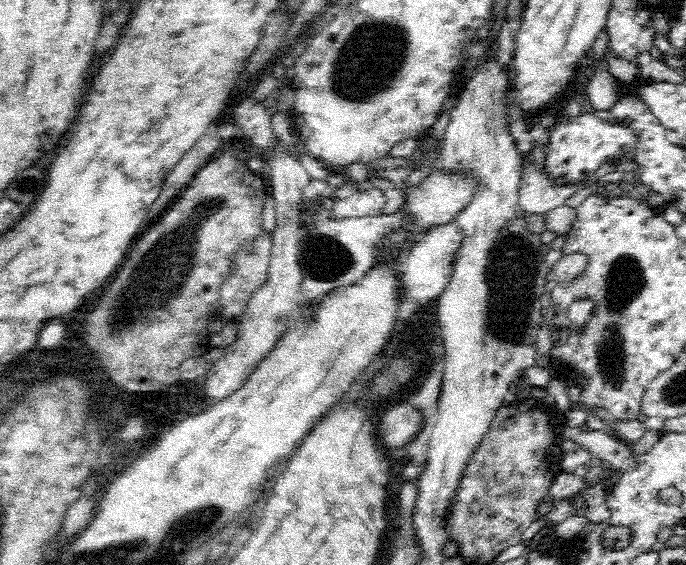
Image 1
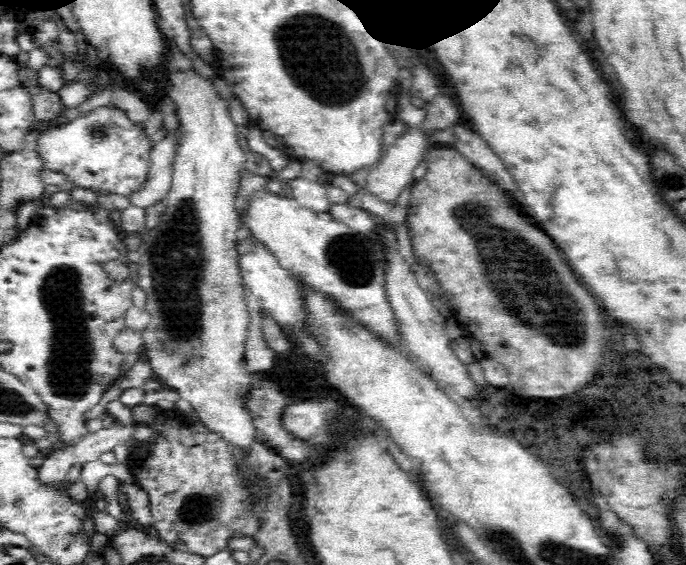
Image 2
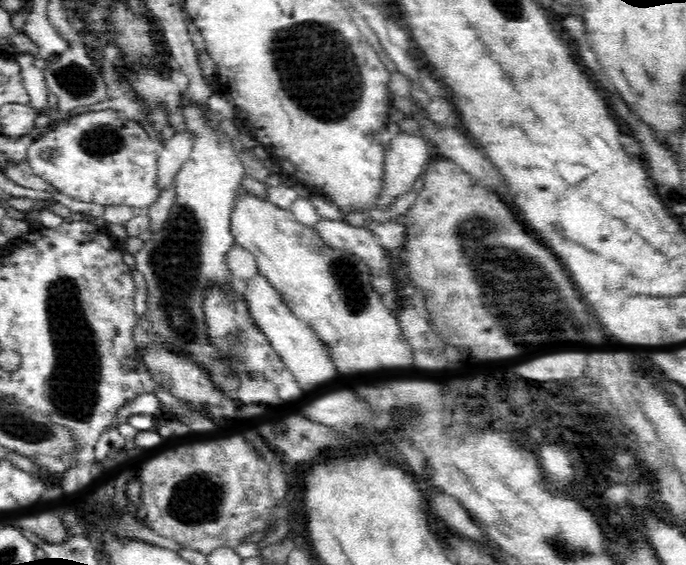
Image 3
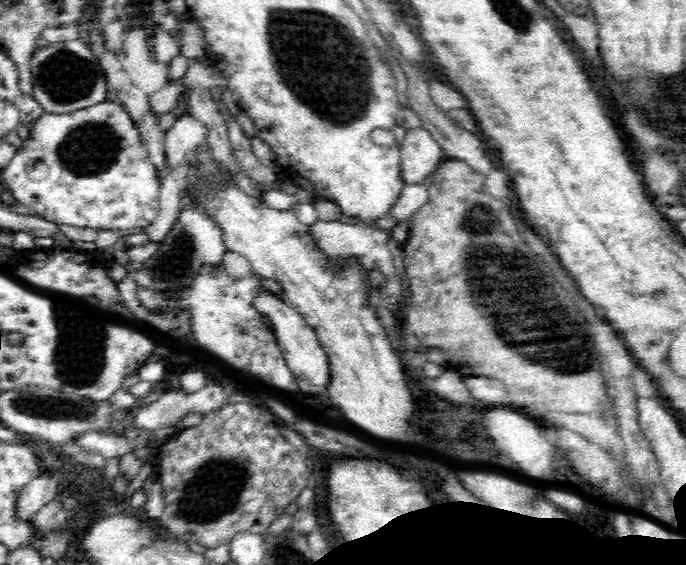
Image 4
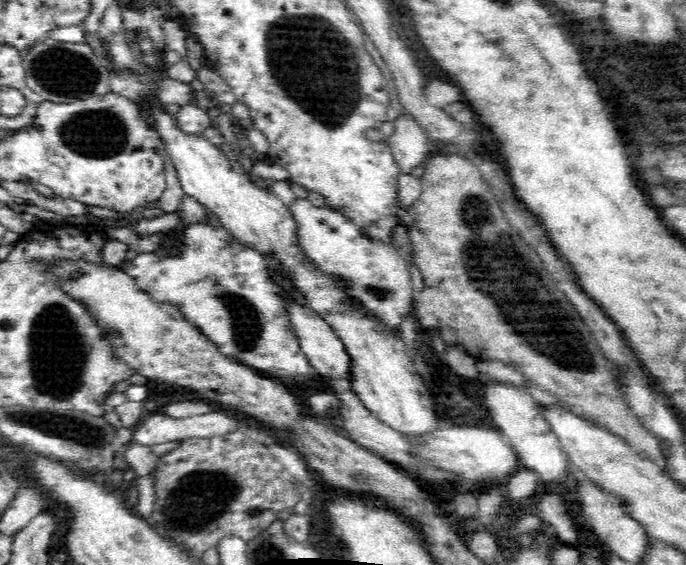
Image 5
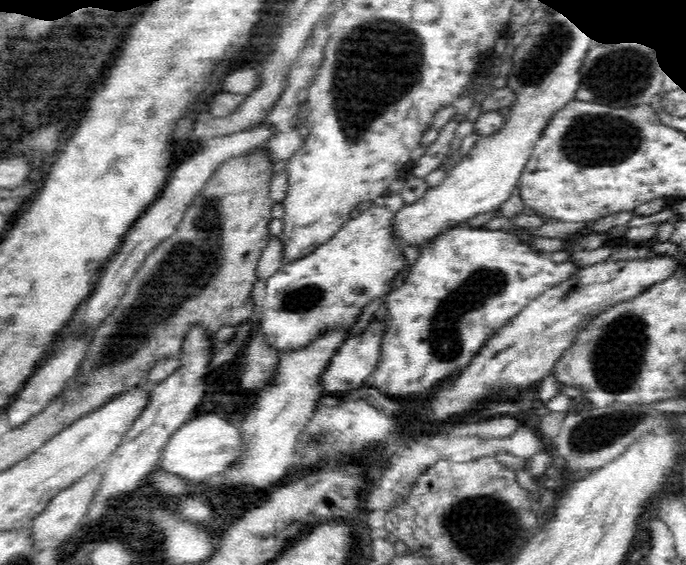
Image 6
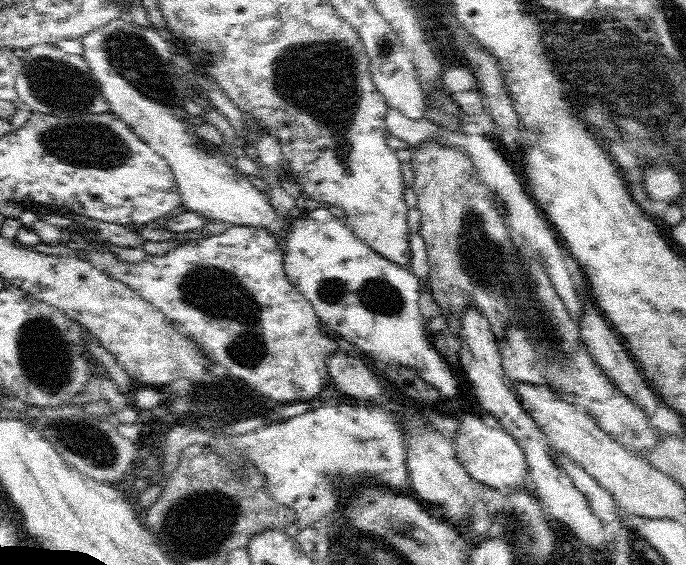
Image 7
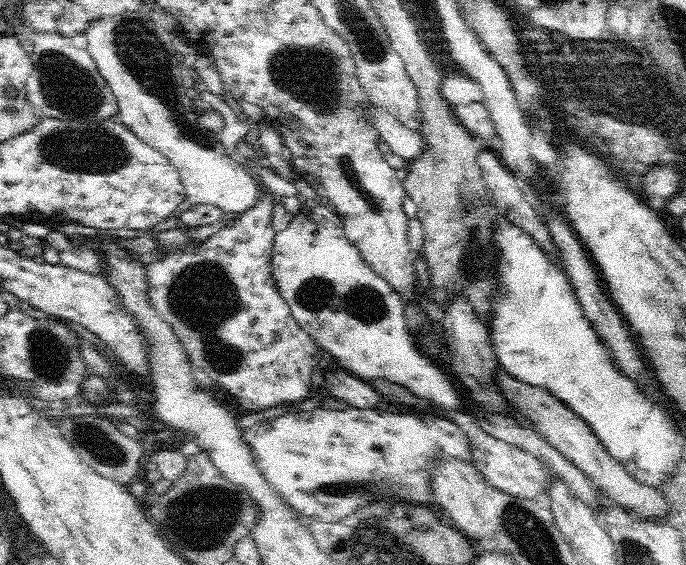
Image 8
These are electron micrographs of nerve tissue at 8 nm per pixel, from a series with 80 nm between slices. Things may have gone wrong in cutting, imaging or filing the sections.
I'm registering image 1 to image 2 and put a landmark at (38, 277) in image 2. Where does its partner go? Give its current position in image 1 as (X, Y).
(653, 271)

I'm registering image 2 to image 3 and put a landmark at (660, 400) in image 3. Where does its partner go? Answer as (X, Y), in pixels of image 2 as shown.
(667, 415)

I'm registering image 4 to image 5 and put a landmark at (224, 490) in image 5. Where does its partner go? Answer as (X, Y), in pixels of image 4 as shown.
(239, 481)

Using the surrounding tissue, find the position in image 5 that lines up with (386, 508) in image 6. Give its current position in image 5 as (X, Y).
(300, 483)

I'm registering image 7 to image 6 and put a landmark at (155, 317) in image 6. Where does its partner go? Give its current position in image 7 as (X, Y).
(520, 316)

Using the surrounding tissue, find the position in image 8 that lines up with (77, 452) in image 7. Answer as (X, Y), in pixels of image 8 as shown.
(84, 446)

